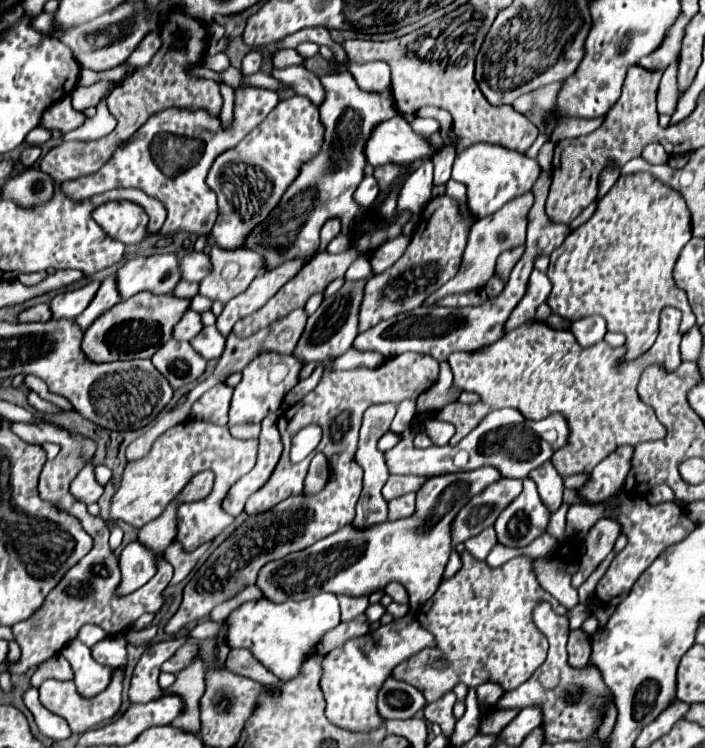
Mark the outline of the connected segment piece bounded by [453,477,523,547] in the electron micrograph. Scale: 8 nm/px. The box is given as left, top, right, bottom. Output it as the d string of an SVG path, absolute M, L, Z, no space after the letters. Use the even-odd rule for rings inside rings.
M499 479L467 503L453 523L453 547L491 527L499 513L523 491L521 479Z

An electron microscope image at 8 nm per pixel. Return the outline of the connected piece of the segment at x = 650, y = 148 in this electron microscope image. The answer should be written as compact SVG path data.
M651 143L651 145L647 145L645 149L643 149L643 155L641 155L645 161L649 161L649 163L653 163L653 165L659 165L659 163L667 163L667 159L669 159L669 155L665 153L665 149L661 147L661 145L655 145L655 143Z

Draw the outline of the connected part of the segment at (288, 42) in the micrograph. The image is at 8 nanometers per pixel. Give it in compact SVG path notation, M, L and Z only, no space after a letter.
M309 27L309 29L301 29L289 37L285 37L281 43L277 43L275 47L279 49L285 49L285 47L297 47L305 41L311 41L311 43L317 43L317 45L327 45L329 49L335 45L331 41L331 35L329 35L329 29L325 27Z

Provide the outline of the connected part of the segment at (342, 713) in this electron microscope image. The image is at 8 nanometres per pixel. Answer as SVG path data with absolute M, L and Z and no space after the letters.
M405 615L401 619L391 621L389 625L381 625L379 629L349 639L341 647L335 647L323 657L323 675L319 687L325 695L325 715L335 725L349 729L349 731L369 731L377 729L383 719L377 715L377 691L381 683L391 675L391 671L419 653L425 647L435 647L433 635L417 621L415 615Z

